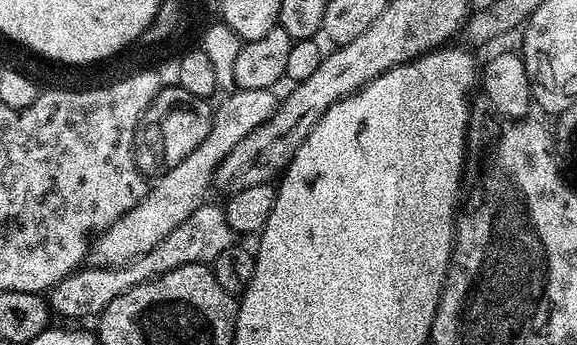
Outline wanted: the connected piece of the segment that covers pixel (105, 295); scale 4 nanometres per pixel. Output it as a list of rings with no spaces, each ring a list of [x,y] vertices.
[[[207,202],[201,204],[193,214],[188,214],[164,242],[156,242],[152,250],[140,254],[135,260],[129,260],[127,264],[121,264],[115,268],[96,268],[82,266],[64,277],[60,283],[55,284],[48,292],[48,303],[51,313],[55,317],[67,316],[67,321],[82,322],[85,316],[96,318],[112,302],[112,298],[120,298],[128,290],[132,290],[137,284],[143,284],[149,280],[155,280],[158,276],[168,274],[180,266],[189,264],[213,265],[214,260],[228,246],[236,243],[236,234],[232,226],[228,226],[226,209],[221,203]]]

